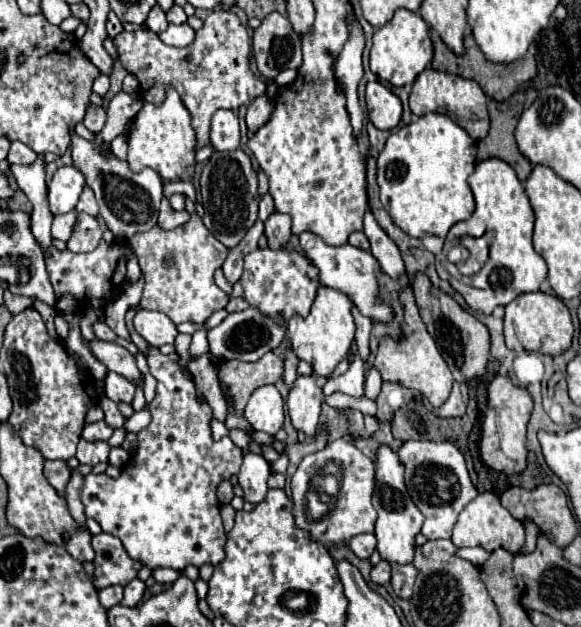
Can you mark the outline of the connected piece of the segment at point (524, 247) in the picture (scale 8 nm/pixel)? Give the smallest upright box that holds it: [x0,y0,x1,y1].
[436,160,548,314]

